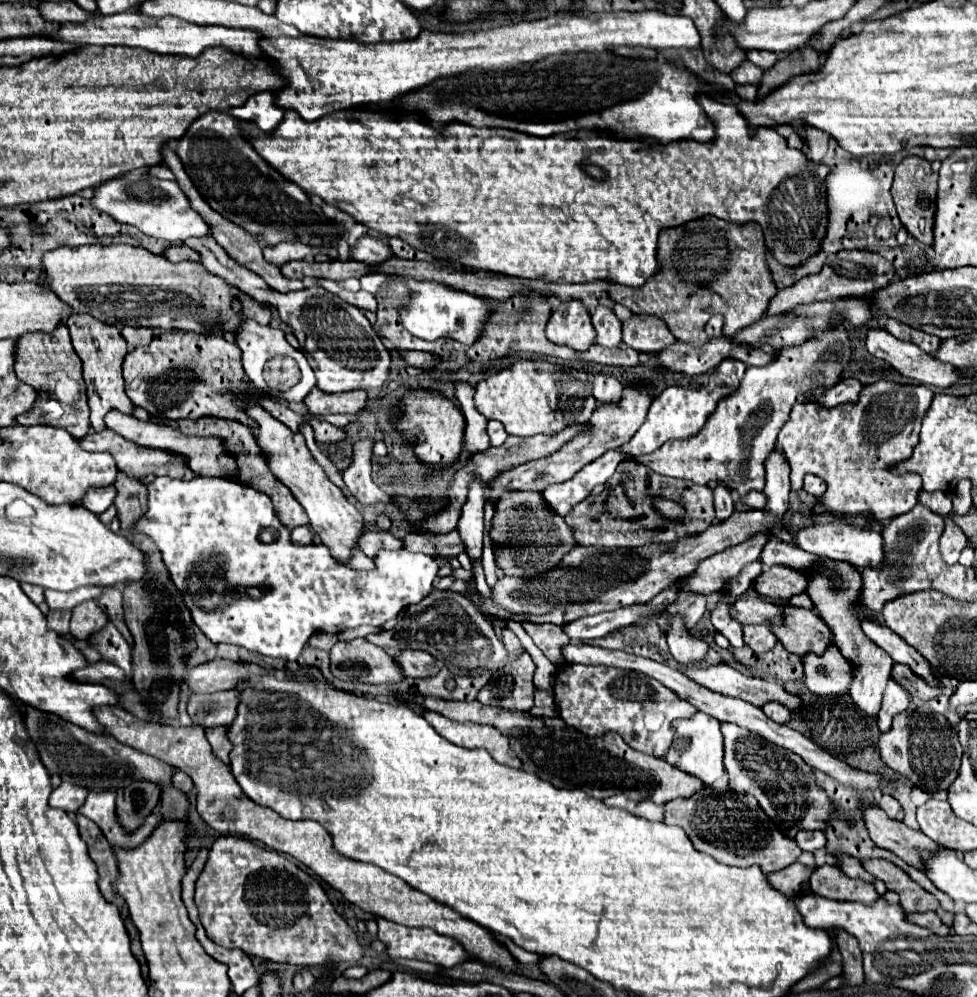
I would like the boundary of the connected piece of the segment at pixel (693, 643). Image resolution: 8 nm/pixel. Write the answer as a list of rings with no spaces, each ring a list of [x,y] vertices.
[[[671,615],[669,617],[669,625],[667,625],[667,643],[671,649],[671,655],[675,657],[675,661],[681,667],[691,667],[691,665],[699,665],[701,659],[707,653],[707,643],[703,639],[691,637],[691,633],[685,629],[685,623],[679,615]]]

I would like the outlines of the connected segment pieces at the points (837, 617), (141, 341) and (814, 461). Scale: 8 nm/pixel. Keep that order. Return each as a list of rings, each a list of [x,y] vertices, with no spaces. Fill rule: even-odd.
[[[773,537],[765,545],[765,549],[761,553],[761,563],[765,567],[785,565],[785,567],[791,567],[791,569],[795,569],[795,571],[799,571],[807,577],[805,593],[811,597],[815,613],[831,629],[831,633],[835,635],[835,645],[839,647],[845,661],[849,661],[851,667],[853,667],[853,681],[851,681],[851,689],[849,689],[849,695],[851,695],[853,703],[859,709],[863,709],[867,715],[877,715],[877,711],[881,707],[883,689],[885,689],[885,685],[889,681],[889,675],[891,675],[893,661],[861,629],[863,621],[869,619],[869,621],[879,623],[881,617],[867,613],[863,609],[863,605],[859,603],[863,581],[861,581],[861,573],[857,571],[857,567],[851,565],[849,561],[817,557],[817,555],[807,553],[807,551],[803,551],[803,549],[791,545],[791,543],[781,543],[777,537]],[[817,565],[821,565],[821,569],[817,569]]]
[[[123,327],[121,335],[125,337],[125,341],[127,341],[131,347],[149,345],[151,339],[153,339],[153,331],[151,331],[149,327]]]
[[[879,379],[871,385],[865,385],[863,387],[863,397],[859,399],[859,405],[839,405],[839,409],[819,409],[815,403],[797,403],[791,411],[791,419],[785,423],[785,427],[781,429],[779,433],[779,449],[785,453],[789,465],[791,465],[791,489],[797,491],[801,489],[801,481],[807,473],[813,473],[813,475],[819,475],[821,479],[827,481],[827,491],[825,495],[821,495],[819,503],[827,509],[833,509],[833,511],[841,511],[841,513],[873,513],[879,521],[885,521],[885,519],[893,519],[897,515],[903,515],[907,513],[909,509],[913,509],[917,505],[917,497],[919,497],[919,491],[921,491],[921,481],[919,481],[919,475],[893,475],[889,471],[891,465],[899,463],[899,461],[905,461],[907,457],[911,457],[915,445],[919,443],[919,431],[921,431],[921,421],[931,405],[931,399],[933,399],[933,391],[925,385],[901,385],[901,383],[895,383],[895,381],[887,381],[887,379]]]

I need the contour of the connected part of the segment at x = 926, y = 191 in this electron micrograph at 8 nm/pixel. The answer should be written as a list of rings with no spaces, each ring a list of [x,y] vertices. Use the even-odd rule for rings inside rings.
[[[905,157],[895,171],[895,181],[891,187],[895,199],[897,217],[911,237],[933,247],[933,221],[935,221],[935,199],[937,199],[937,173],[931,171],[931,163],[921,157]]]

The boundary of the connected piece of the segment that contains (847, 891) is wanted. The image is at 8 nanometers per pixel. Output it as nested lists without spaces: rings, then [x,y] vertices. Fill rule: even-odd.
[[[835,865],[817,867],[809,879],[809,885],[813,893],[837,901],[871,903],[879,897],[873,883],[867,883],[863,879],[849,879]]]

